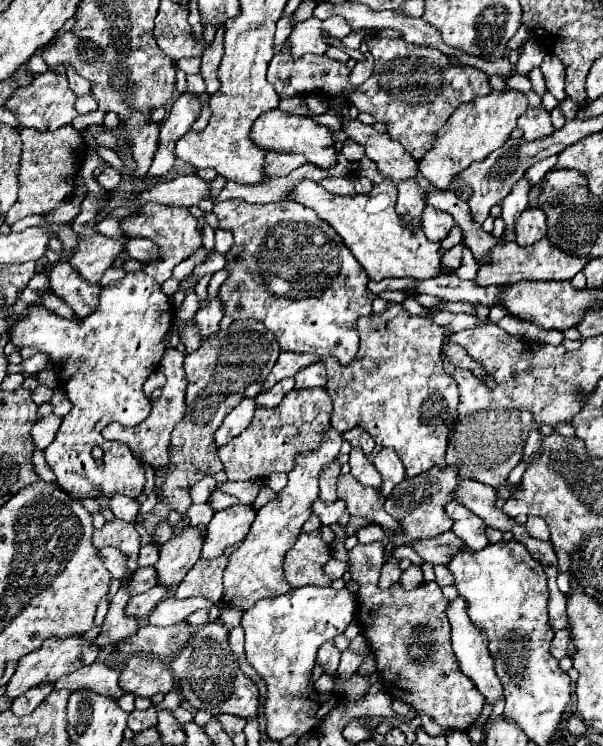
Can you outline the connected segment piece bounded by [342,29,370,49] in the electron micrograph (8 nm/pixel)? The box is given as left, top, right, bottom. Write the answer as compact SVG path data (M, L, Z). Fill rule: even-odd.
M359 29L358 31L352 30L350 34L342 39L342 42L346 47L351 49L359 49L362 39L366 34L368 34L370 30L368 29Z

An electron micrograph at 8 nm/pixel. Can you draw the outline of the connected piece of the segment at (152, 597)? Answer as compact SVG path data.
M156 585L156 587L152 587L150 591L132 597L132 599L128 601L128 607L126 607L124 611L126 611L126 615L132 615L132 617L144 617L144 615L148 615L166 595L168 595L168 589Z

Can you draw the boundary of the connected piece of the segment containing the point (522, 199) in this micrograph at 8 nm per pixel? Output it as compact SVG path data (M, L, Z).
M522 177L512 191L502 199L502 219L504 219L504 233L506 231L514 231L516 225L516 217L520 217L520 213L528 207L528 191L530 191L530 183Z

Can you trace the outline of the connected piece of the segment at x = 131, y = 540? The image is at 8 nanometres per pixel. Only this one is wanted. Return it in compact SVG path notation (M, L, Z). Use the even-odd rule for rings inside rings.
M114 517L112 521L106 521L102 529L94 529L92 535L94 547L116 547L128 555L128 565L132 571L136 571L136 559L138 559L138 549L140 549L140 535L136 531L134 521L122 521Z

